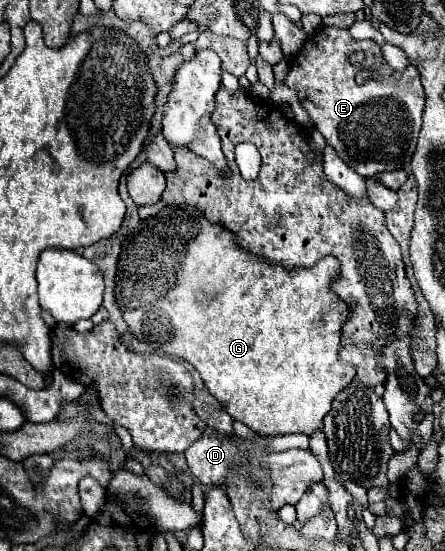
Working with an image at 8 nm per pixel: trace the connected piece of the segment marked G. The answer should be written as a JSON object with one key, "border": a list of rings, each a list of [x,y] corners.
{"border":[[[180,205],[180,207],[164,207],[156,215],[144,219],[122,243],[122,253],[120,253],[120,263],[116,269],[116,303],[122,311],[122,317],[128,325],[128,331],[142,343],[154,343],[156,349],[162,353],[170,355],[172,359],[186,361],[194,365],[194,369],[200,373],[206,389],[218,399],[222,409],[234,419],[244,425],[248,425],[254,433],[258,435],[284,435],[284,433],[304,433],[304,435],[314,435],[322,427],[324,415],[330,411],[334,397],[338,391],[342,391],[352,379],[354,379],[354,369],[350,365],[342,365],[338,359],[338,349],[340,349],[340,329],[348,319],[348,307],[346,303],[330,291],[332,279],[338,275],[338,261],[332,257],[322,259],[316,263],[312,269],[296,269],[296,271],[286,271],[282,267],[270,265],[266,261],[254,259],[254,255],[248,255],[242,251],[234,235],[226,231],[222,225],[214,225],[208,219],[204,219],[194,207],[190,205]]]}

